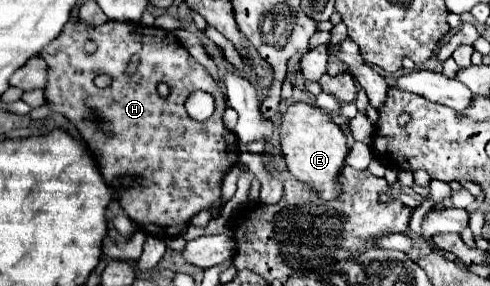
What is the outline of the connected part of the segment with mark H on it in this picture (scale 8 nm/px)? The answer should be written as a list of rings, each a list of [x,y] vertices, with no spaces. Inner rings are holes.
[[[70,19],[66,23],[66,29],[62,29],[60,37],[54,39],[46,49],[42,49],[42,59],[48,65],[48,85],[46,85],[46,97],[48,107],[54,113],[62,113],[68,121],[74,123],[80,137],[86,141],[86,145],[92,149],[94,159],[108,181],[110,187],[120,189],[118,191],[118,203],[126,211],[126,215],[140,225],[140,229],[152,237],[158,239],[172,239],[184,233],[190,219],[200,213],[202,209],[218,211],[222,205],[222,177],[226,171],[234,167],[238,161],[238,145],[236,135],[230,133],[222,125],[222,113],[226,109],[222,91],[214,77],[196,63],[188,51],[178,43],[178,39],[164,29],[146,27],[140,23],[122,23],[122,21],[106,21],[100,27],[86,25],[82,19]],[[92,39],[98,49],[94,55],[84,53],[84,43]],[[140,53],[140,61],[134,73],[128,73],[128,63],[132,57]],[[96,75],[110,75],[114,83],[106,89],[98,89],[94,85]],[[158,83],[166,83],[170,87],[168,99],[160,97],[156,91]],[[204,89],[214,95],[216,99],[216,111],[208,121],[194,121],[188,117],[184,109],[184,101],[190,91]],[[124,177],[132,177],[132,181],[122,187]]]

